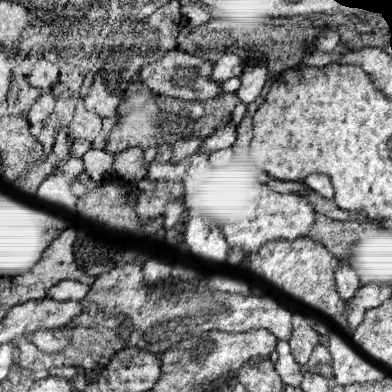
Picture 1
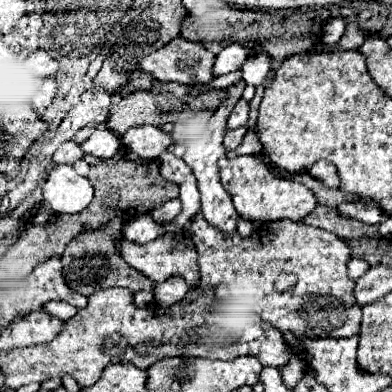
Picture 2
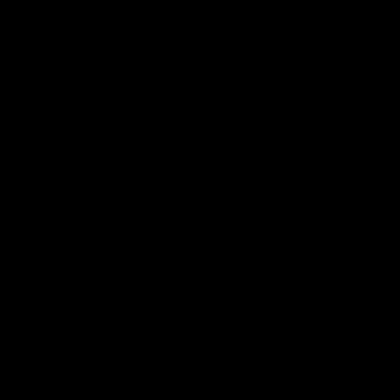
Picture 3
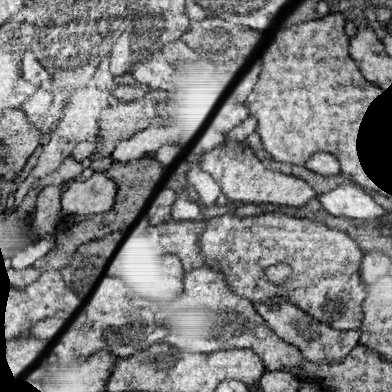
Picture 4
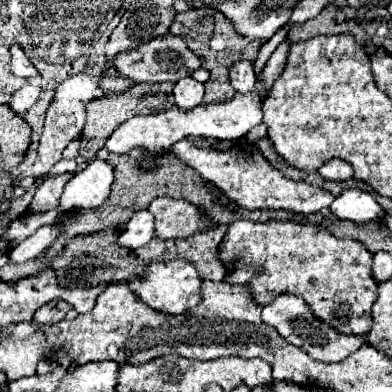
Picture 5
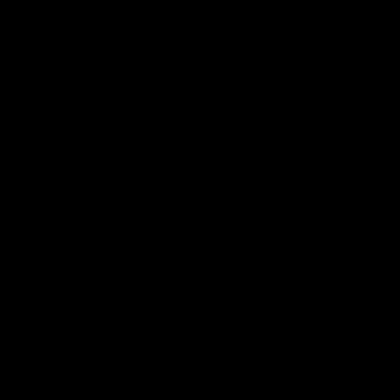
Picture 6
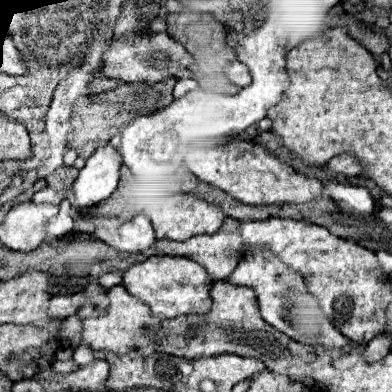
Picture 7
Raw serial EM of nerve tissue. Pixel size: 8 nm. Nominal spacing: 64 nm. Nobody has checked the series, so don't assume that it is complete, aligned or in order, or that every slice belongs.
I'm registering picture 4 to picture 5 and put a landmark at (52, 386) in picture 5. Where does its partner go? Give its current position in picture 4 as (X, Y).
(41, 376)

